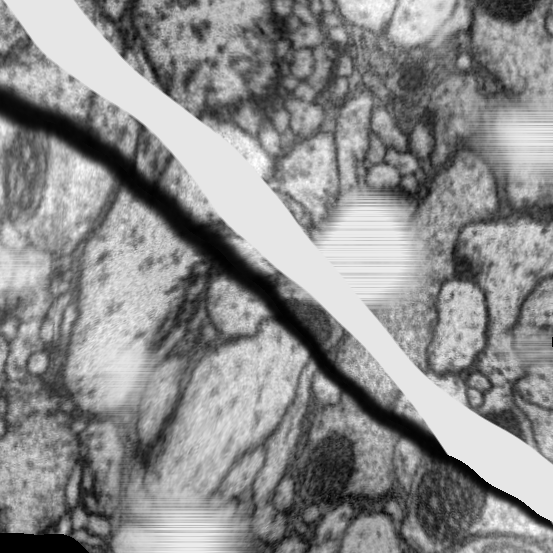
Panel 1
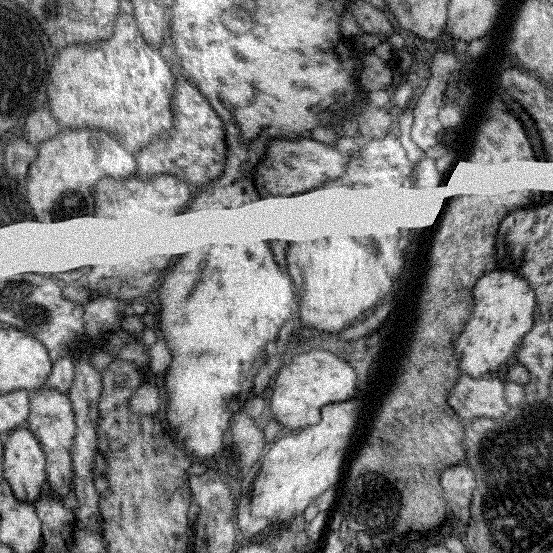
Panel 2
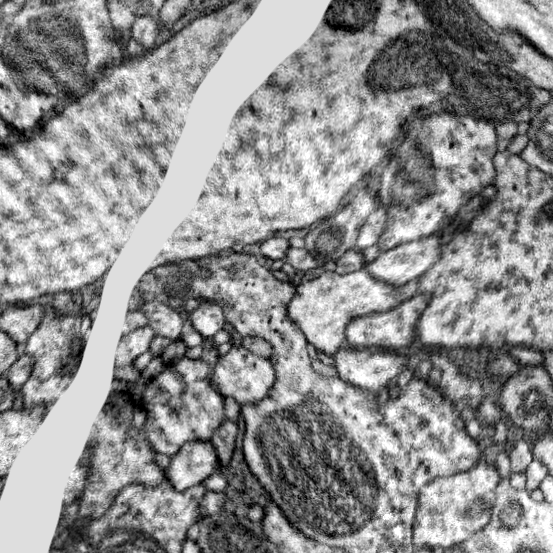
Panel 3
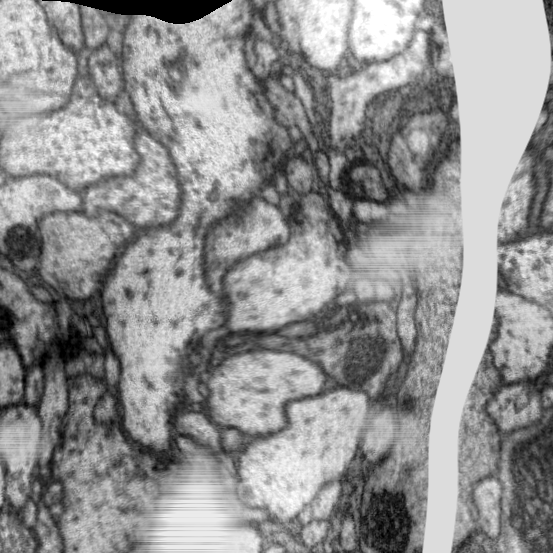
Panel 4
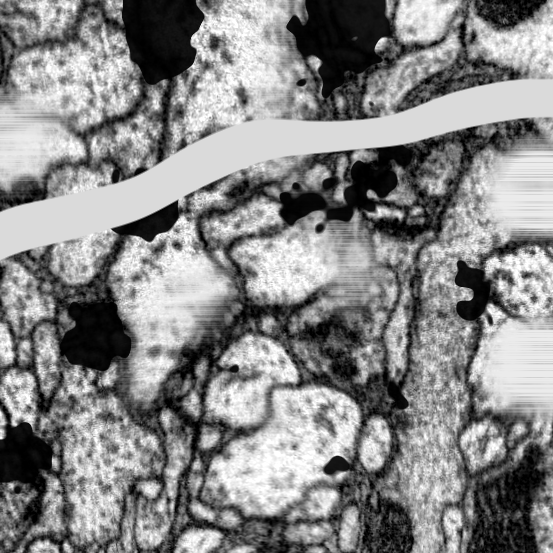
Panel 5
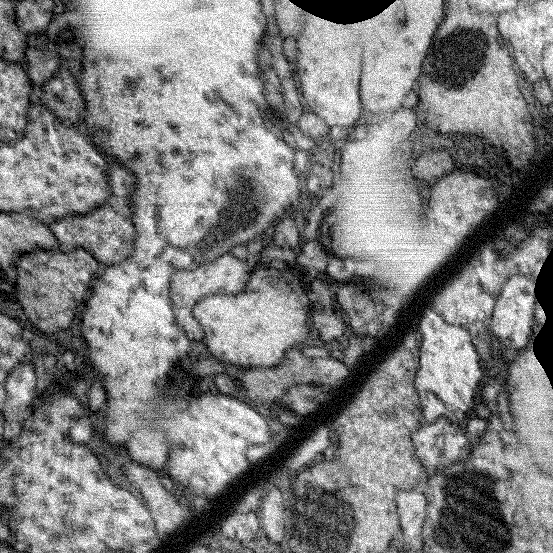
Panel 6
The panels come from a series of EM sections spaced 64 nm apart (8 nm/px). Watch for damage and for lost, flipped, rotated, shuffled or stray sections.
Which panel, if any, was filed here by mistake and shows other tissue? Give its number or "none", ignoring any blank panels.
3

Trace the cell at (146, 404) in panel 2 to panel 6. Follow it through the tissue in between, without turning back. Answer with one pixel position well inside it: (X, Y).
(81, 433)

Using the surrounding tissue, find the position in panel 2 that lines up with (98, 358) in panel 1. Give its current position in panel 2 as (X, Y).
(193, 409)

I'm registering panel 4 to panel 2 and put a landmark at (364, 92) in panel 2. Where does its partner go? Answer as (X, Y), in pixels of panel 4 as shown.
(278, 132)

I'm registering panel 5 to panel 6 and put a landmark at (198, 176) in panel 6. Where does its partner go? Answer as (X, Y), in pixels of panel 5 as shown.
(227, 84)

